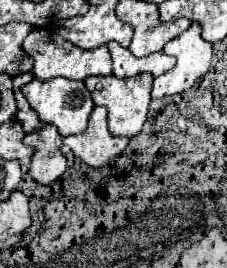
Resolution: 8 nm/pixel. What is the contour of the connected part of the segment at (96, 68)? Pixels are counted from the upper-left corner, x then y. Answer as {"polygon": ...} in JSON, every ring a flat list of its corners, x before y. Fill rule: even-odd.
{"polygon":[[31,30,29,36,23,40,23,50,35,60,33,74,39,80,51,80,57,76,63,76,69,80,85,80,89,76,109,76,113,72,111,54,107,46,99,46,95,50,81,50,63,38,49,34,49,30]]}

